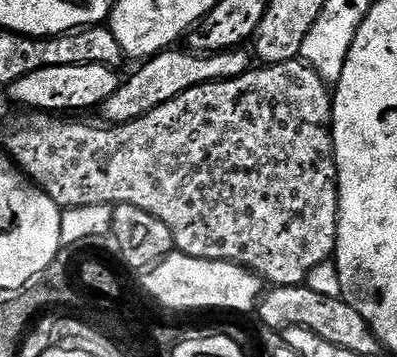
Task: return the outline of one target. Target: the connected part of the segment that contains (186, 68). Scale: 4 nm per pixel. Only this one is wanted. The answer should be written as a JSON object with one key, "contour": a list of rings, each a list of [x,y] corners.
{"contour":[[[244,47],[234,48],[231,52],[216,52],[210,56],[199,56],[188,50],[166,50],[150,56],[140,65],[141,68],[130,80],[122,79],[118,83],[115,94],[102,102],[99,115],[106,125],[126,124],[159,106],[163,102],[171,102],[179,98],[187,90],[200,84],[214,84],[217,80],[239,78],[244,72],[250,71],[250,53]]]}

